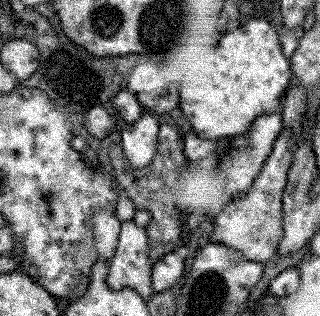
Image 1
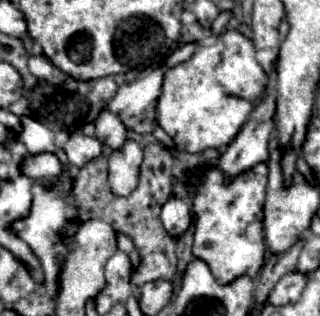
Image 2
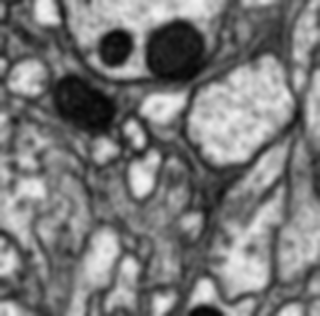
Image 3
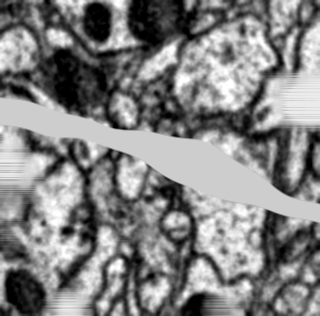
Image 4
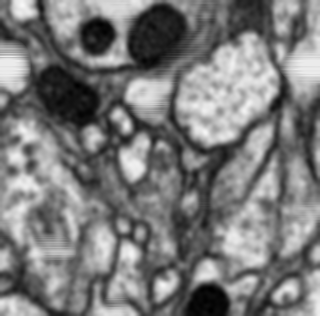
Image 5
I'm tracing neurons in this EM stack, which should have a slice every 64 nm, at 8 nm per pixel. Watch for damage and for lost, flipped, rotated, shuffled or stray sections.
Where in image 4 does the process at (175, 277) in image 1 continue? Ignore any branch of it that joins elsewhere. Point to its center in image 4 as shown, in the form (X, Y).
(154, 291)

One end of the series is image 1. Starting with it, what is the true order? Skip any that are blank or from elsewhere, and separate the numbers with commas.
1, 5, 3, 2, 4

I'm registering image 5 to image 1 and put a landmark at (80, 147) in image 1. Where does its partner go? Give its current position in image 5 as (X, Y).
(75, 163)

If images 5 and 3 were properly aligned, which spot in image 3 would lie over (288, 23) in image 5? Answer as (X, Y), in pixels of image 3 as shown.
(308, 50)

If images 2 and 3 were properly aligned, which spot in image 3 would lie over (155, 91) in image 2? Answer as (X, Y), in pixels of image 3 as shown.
(183, 101)

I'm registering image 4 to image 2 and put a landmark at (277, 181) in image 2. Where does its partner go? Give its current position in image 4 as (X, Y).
(289, 161)

